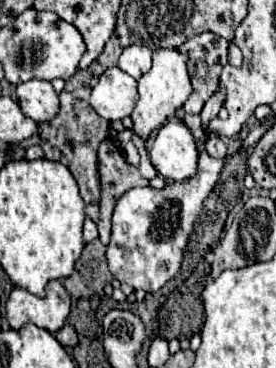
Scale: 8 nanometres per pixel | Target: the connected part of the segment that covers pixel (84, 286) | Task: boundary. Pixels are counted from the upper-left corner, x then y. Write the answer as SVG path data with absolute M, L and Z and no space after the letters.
M92 240L86 244L82 256L76 262L76 272L62 280L62 286L70 292L72 298L92 298L102 296L104 286L112 282L114 276L110 276L108 264L106 264L106 246L100 240Z

